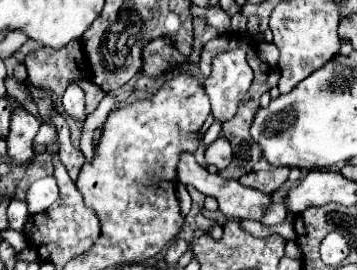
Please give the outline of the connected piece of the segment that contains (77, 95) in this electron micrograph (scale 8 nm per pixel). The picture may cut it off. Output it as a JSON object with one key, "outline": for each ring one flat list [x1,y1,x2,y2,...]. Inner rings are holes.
{"outline":[[71,84,65,94,63,94,63,108,69,116,75,120,83,122,85,120,85,100,83,100,83,90,77,84]]}

